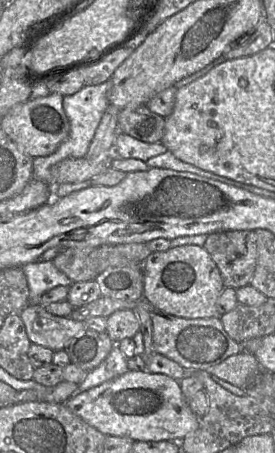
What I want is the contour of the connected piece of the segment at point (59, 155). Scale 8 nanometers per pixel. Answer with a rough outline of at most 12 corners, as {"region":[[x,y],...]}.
{"region":[[110,79],[64,96],[68,137],[33,158],[33,176],[52,185],[50,168],[85,157],[110,105]]}

